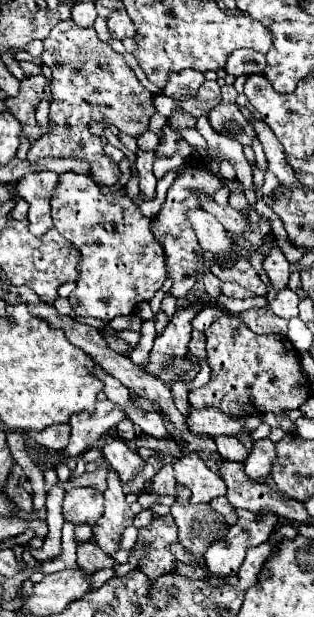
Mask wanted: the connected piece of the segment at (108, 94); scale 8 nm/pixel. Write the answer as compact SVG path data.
M71 20L59 22L49 36L43 40L45 50L41 60L51 68L51 122L55 130L43 134L29 150L27 162L35 164L39 158L71 158L85 160L91 166L91 178L99 186L115 186L119 182L119 166L113 164L101 146L101 138L91 134L91 124L97 116L107 118L121 132L139 138L147 126L149 118L155 114L153 96L137 80L133 70L125 64L123 56L117 54L107 42L97 38L95 28L79 28Z

